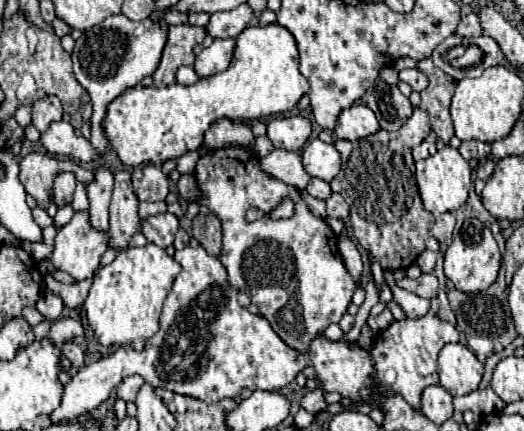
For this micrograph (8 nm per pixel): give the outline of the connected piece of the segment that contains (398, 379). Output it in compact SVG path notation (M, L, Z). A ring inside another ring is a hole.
M428 313L420 319L394 321L388 329L376 335L372 359L376 377L388 393L402 395L414 409L420 407L420 395L428 385L438 383L438 353L446 343L458 343L458 331L448 323Z

